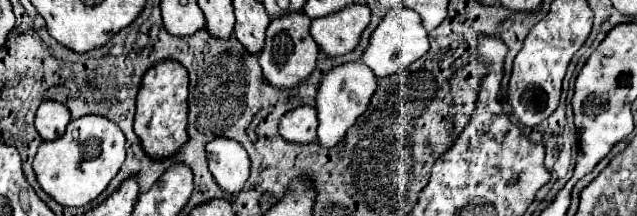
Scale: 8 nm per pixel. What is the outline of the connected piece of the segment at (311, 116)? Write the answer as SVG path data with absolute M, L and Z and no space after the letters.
M300 105L292 111L288 111L278 125L278 133L286 141L294 143L310 143L316 139L316 109L310 105Z

